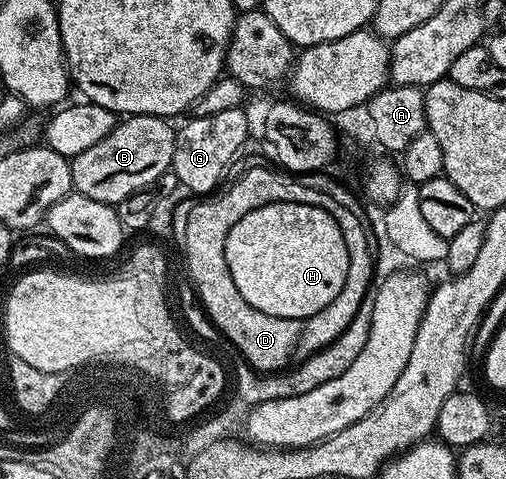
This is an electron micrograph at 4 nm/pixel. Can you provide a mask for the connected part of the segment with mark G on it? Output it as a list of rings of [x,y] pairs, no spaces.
[[[237,107],[207,117],[194,117],[183,129],[178,129],[170,171],[177,174],[184,189],[211,194],[220,187],[219,179],[226,174],[227,167],[234,162],[235,155],[247,140],[247,116],[243,112],[242,107]]]

